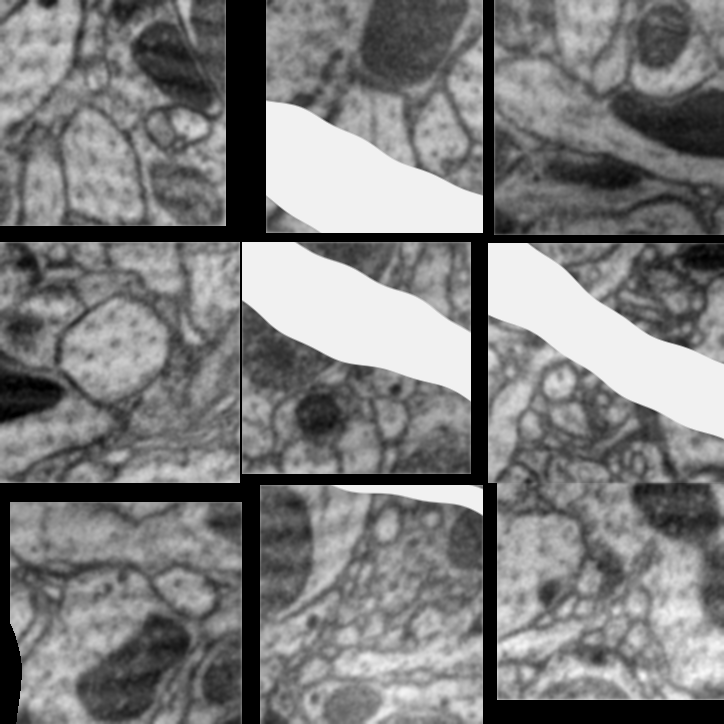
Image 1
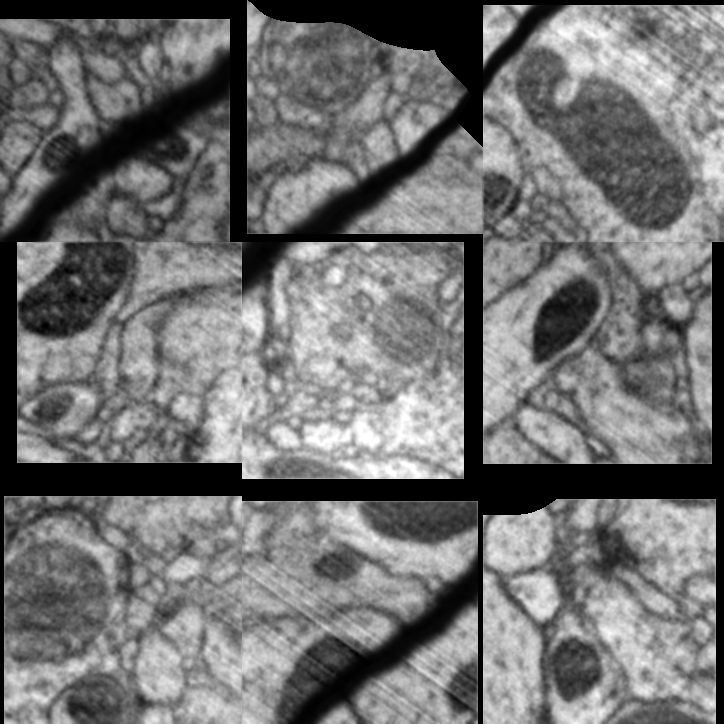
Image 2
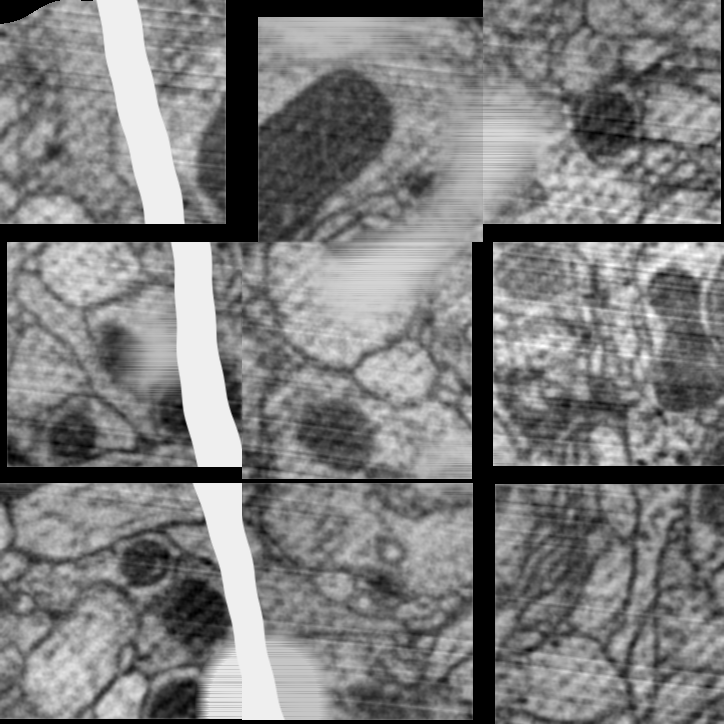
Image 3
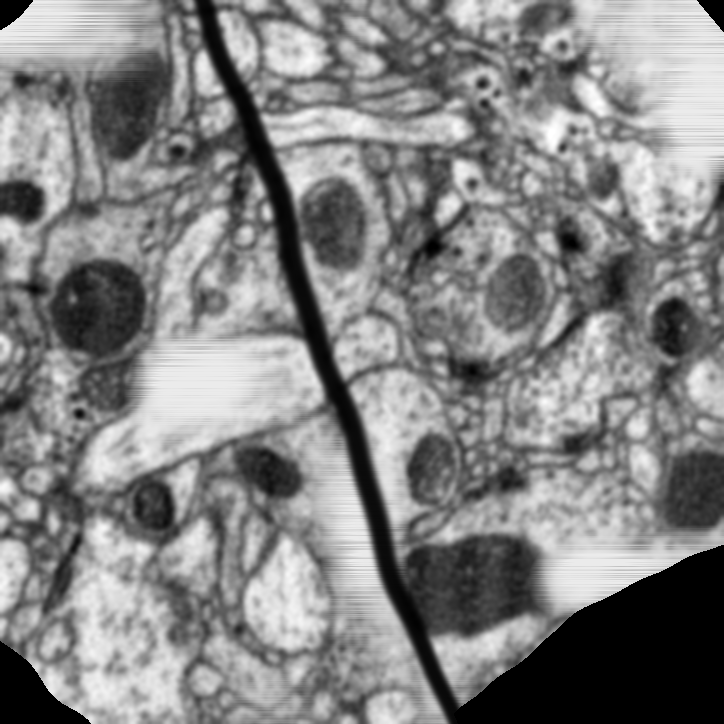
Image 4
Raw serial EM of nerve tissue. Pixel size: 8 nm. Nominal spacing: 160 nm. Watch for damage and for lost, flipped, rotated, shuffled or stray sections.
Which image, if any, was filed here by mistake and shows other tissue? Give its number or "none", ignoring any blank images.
none

